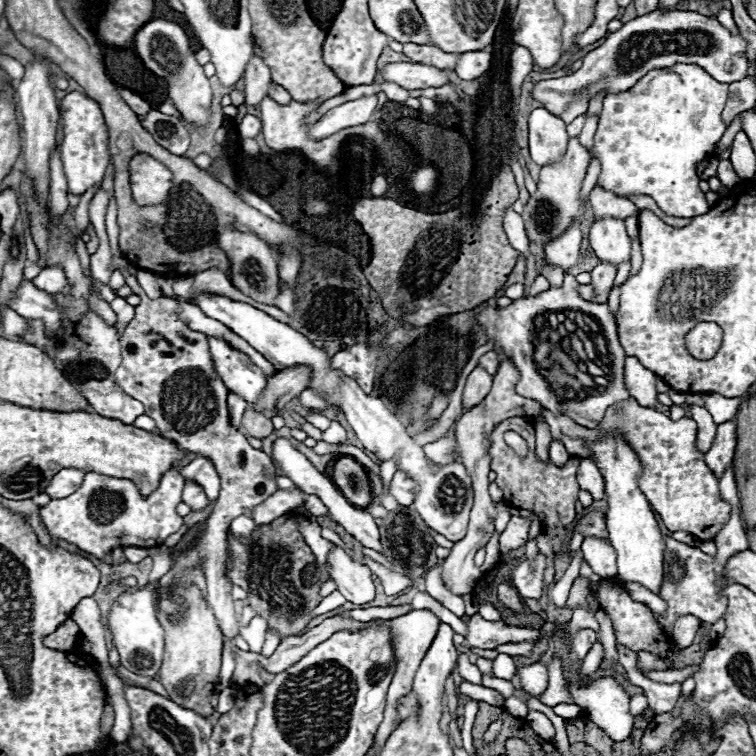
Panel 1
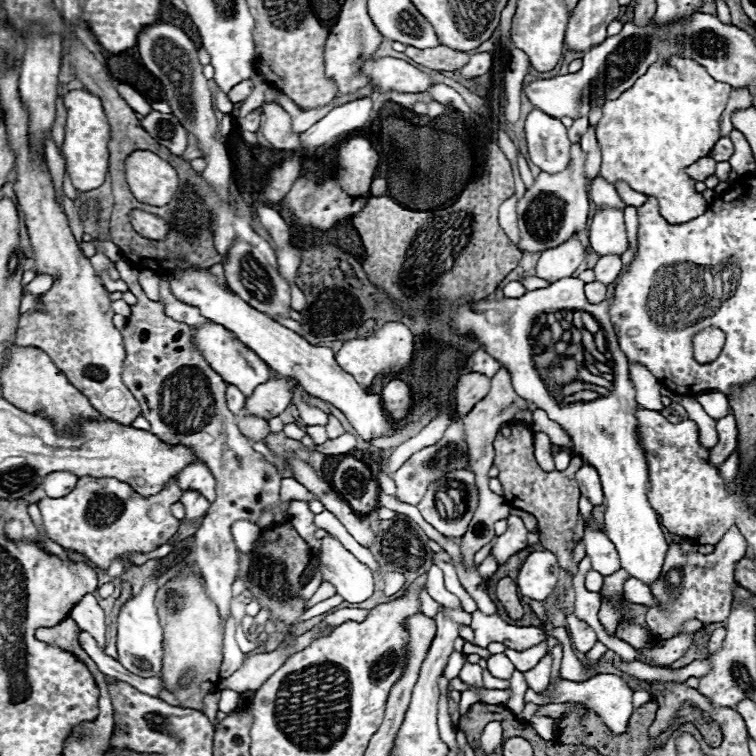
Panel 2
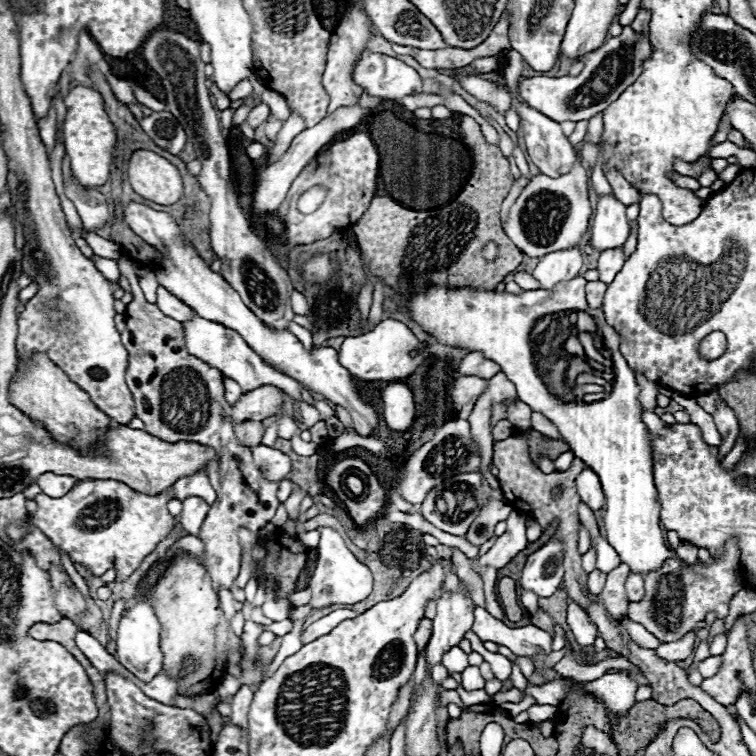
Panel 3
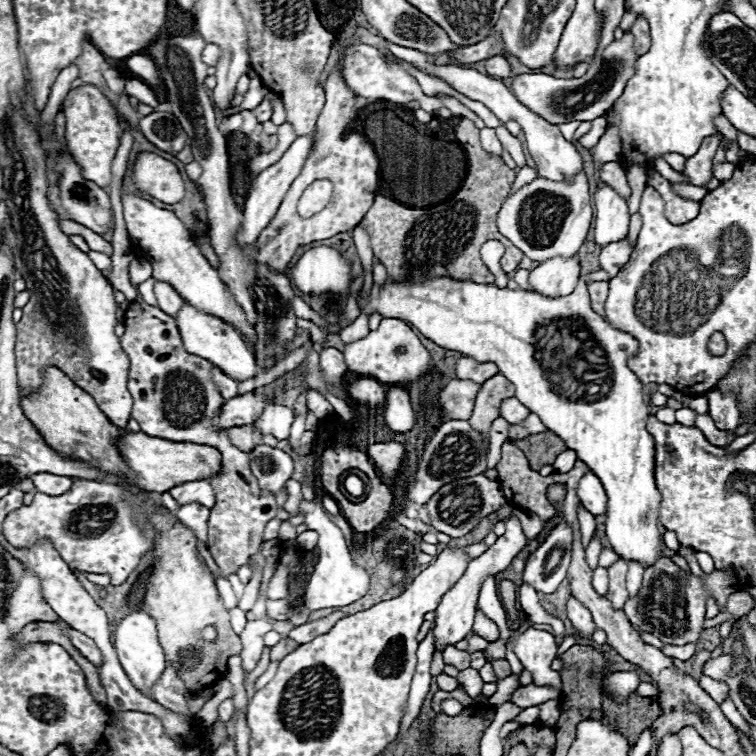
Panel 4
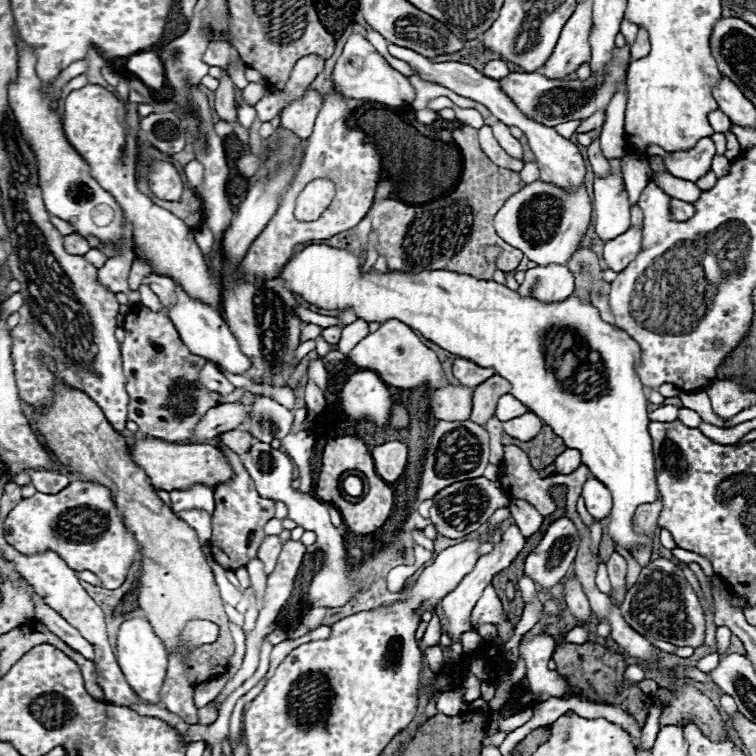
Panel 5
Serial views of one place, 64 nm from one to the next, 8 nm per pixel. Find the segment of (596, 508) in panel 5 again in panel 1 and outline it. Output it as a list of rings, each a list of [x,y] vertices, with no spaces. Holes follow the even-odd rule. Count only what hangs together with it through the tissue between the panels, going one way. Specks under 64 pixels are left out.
[[[584,458],[580,462],[576,478],[578,478],[580,488],[590,492],[594,500],[602,500],[604,498],[604,478],[602,478],[602,474],[600,474],[600,470],[594,464],[592,458]]]

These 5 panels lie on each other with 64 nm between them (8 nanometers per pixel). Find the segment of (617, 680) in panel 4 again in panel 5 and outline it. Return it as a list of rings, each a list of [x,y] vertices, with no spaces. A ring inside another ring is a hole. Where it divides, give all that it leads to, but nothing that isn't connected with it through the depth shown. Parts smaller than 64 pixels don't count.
[[[632,664],[626,668],[626,680],[628,682],[640,682],[646,678],[646,668],[642,664]]]

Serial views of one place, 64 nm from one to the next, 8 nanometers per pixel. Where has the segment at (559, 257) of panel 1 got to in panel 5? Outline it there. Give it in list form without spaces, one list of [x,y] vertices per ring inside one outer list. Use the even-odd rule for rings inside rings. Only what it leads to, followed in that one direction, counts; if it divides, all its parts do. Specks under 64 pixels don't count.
[[[550,264],[550,266],[536,266],[526,270],[524,282],[518,288],[520,296],[536,298],[538,302],[550,304],[560,302],[572,296],[574,280],[572,272],[564,264]]]

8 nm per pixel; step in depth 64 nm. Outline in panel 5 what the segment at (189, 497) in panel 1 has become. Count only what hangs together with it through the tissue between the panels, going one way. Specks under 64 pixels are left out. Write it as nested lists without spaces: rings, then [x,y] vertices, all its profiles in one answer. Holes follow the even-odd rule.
[[[182,512],[178,516],[190,528],[196,530],[196,534],[200,538],[200,544],[202,546],[208,546],[208,540],[210,540],[210,514],[206,514],[206,512]]]

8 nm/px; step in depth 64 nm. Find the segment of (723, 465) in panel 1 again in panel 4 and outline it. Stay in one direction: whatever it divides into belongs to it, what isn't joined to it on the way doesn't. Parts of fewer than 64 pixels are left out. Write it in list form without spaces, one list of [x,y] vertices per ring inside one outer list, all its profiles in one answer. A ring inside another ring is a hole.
[[[712,388],[708,394],[710,400],[710,416],[714,418],[720,430],[735,430],[740,424],[740,410],[738,410],[738,396],[734,392],[720,392]]]

